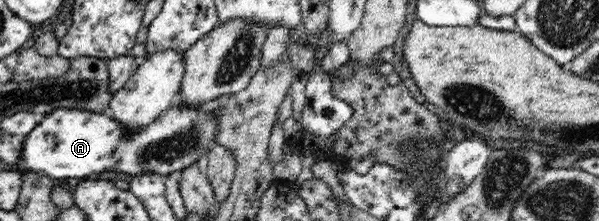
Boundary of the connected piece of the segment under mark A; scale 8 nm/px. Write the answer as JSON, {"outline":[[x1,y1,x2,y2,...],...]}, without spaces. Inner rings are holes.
{"outline":[[171,106,159,120,146,126,136,133,129,133,127,129,111,119,104,112,91,112,83,108,55,108,47,112,41,122,34,126,25,136,19,156,20,171,35,171,54,179,97,177,101,172,125,172,125,174,141,174,141,172,156,172,166,177,171,172,181,171,185,166,198,162,203,154,208,152,207,146,213,142,213,134,217,132,217,119,213,113,208,113,197,119,199,109,195,107]]}

